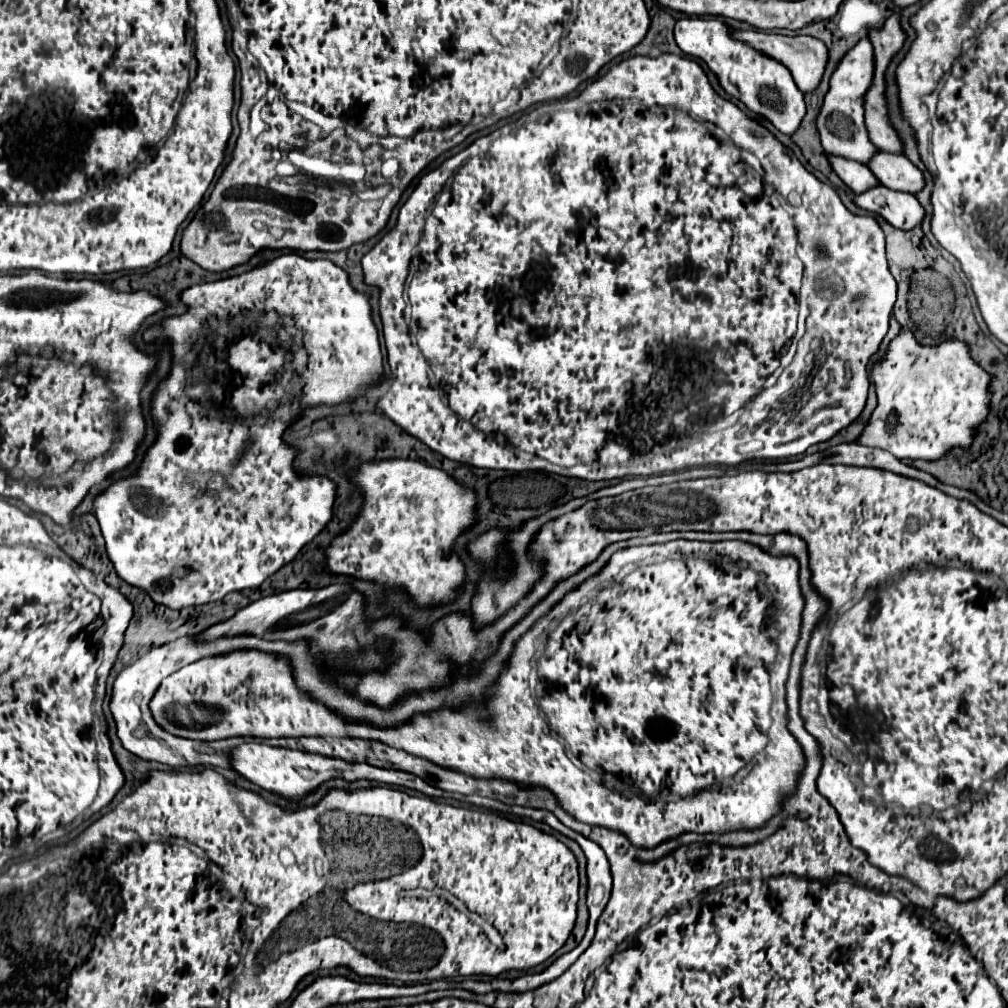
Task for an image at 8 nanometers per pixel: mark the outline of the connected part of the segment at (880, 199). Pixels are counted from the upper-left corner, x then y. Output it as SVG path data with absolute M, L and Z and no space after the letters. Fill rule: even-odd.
M882 184L862 194L854 194L852 202L866 212L882 216L888 224L900 230L910 230L914 226L920 226L924 218L924 208L918 204L914 194L896 192Z

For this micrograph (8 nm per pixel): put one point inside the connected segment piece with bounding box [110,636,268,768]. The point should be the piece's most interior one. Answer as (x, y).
(134, 687)

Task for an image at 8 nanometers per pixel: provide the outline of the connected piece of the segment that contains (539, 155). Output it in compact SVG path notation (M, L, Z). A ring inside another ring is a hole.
M660 54L658 58L650 58L650 56L628 58L628 60L612 66L602 78L592 80L578 96L574 96L570 100L556 100L556 102L550 102L550 104L542 104L542 106L534 108L530 114L524 114L520 120L516 120L514 124L510 124L506 128L508 128L506 130L508 134L502 134L496 140L492 140L492 134L488 134L484 138L478 138L476 142L472 142L462 152L458 152L458 154L450 156L448 160L444 160L436 170L430 170L428 174L424 174L413 193L401 207L395 227L387 232L382 240L362 258L364 282L368 286L380 288L378 304L380 304L380 316L382 316L382 326L384 326L382 332L384 332L384 340L386 340L386 348L388 348L388 364L390 364L390 374L392 374L392 386L378 400L378 408L390 420L394 420L394 424L398 424L406 434L418 438L422 444L426 444L434 452L442 454L444 458L450 458L450 460L456 460L456 462L462 462L462 464L468 464L468 466L476 466L476 468L494 468L494 470L507 470L510 472L543 471L562 474L562 476L576 476L576 478L584 478L584 480L614 480L614 478L622 480L635 476L652 476L652 474L676 472L676 470L684 470L684 468L692 468L692 466L708 466L708 464L714 464L714 466L738 466L738 464L748 462L748 460L766 460L766 458L768 460L780 460L780 458L798 456L798 454L804 454L812 444L830 440L832 436L836 436L842 428L850 426L860 416L860 412L864 410L866 398L868 398L868 388L870 388L868 364L870 364L872 356L878 352L880 342L884 340L884 336L888 332L890 312L892 312L892 306L896 302L896 280L892 278L892 274L888 270L888 262L886 262L884 232L878 226L874 216L856 216L848 208L844 208L844 204L840 202L840 198L838 198L838 194L836 194L836 190L832 186L820 182L814 174L810 174L798 162L798 158L788 148L784 148L764 126L750 120L732 102L720 98L712 90L712 86L708 84L704 70L694 60L684 58L684 56L676 56L676 54ZM742 150L748 150L750 154L754 154L760 160L760 166L762 166L764 172L758 172L754 166L746 164L746 160L742 158ZM416 244L418 244L418 254L412 256L412 250L414 250ZM408 262L410 264L416 262L416 266L412 264L414 274L412 274L412 282L410 282L412 322L416 324L416 326L412 326L414 328L414 332L412 332L414 340L412 340L412 334L410 334L410 330L406 326L403 314L407 305L406 300L404 300L404 288L410 268ZM812 338L820 338L822 346L818 348L820 352L810 360L808 358L808 352L810 352L808 348L810 348ZM802 374L804 374L806 384L796 384ZM664 408L668 408L668 418L662 412Z

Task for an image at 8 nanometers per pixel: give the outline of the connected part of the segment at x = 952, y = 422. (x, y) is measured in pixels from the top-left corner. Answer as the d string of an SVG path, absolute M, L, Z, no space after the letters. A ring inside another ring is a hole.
M900 332L892 340L886 358L872 370L878 406L858 444L888 450L900 460L938 460L954 446L970 446L974 428L988 414L990 376L970 358L966 348L960 340L928 348L920 346L912 332ZM890 426L898 426L898 430L890 430Z

